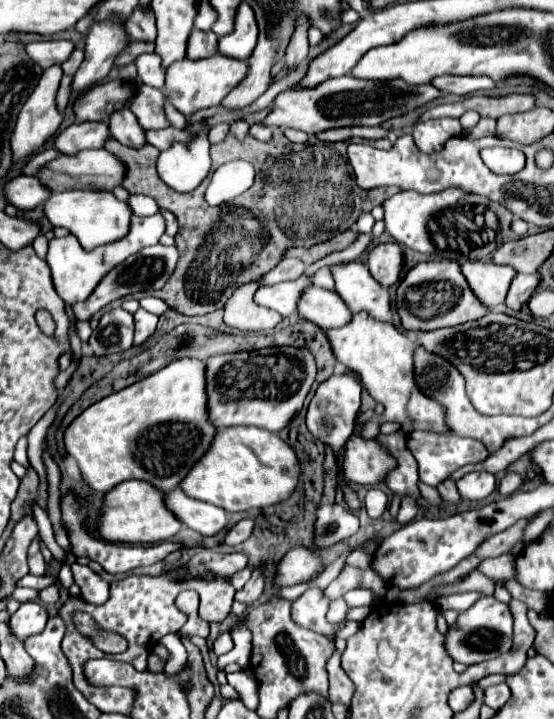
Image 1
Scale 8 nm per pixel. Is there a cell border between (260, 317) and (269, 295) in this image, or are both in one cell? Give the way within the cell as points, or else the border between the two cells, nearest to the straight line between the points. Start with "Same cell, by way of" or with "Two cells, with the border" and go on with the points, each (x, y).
Two cells, with the border (262, 286), (255, 293), (255, 303), (258, 303), (260, 306), (266, 308), (271, 308), (276, 312), (279, 312), (279, 315), (282, 315), (285, 319)

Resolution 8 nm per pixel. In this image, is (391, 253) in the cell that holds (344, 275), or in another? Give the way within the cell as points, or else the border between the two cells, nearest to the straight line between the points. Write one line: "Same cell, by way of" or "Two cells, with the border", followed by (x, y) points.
Two cells, with the border (367, 264), (368, 268), (370, 269), (370, 272), (372, 273), (372, 276), (380, 284), (382, 284), (382, 286), (385, 286), (389, 289)

